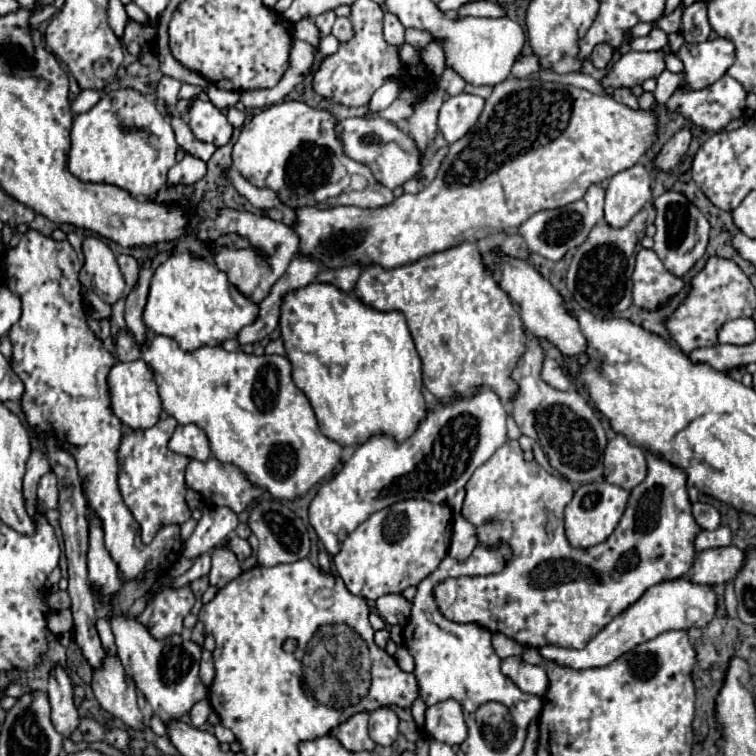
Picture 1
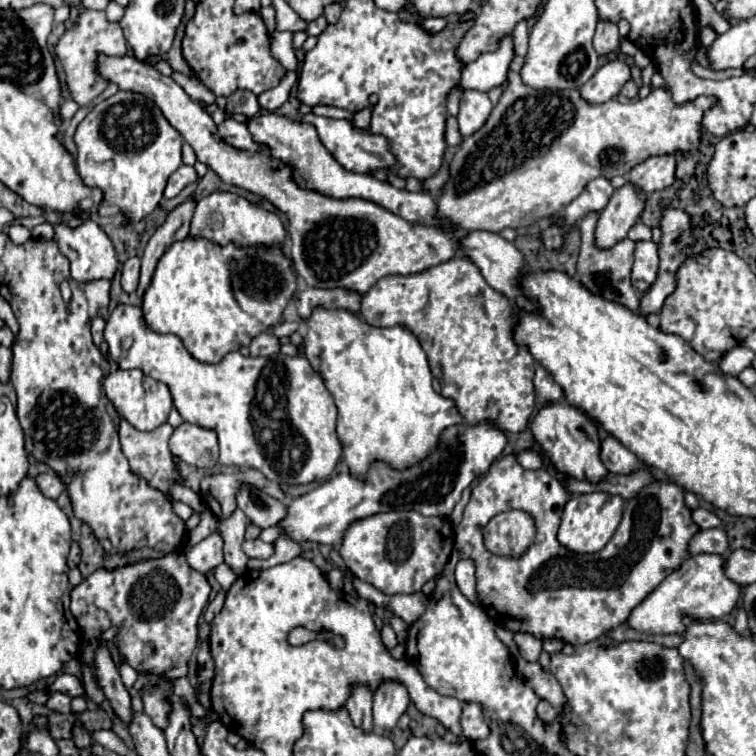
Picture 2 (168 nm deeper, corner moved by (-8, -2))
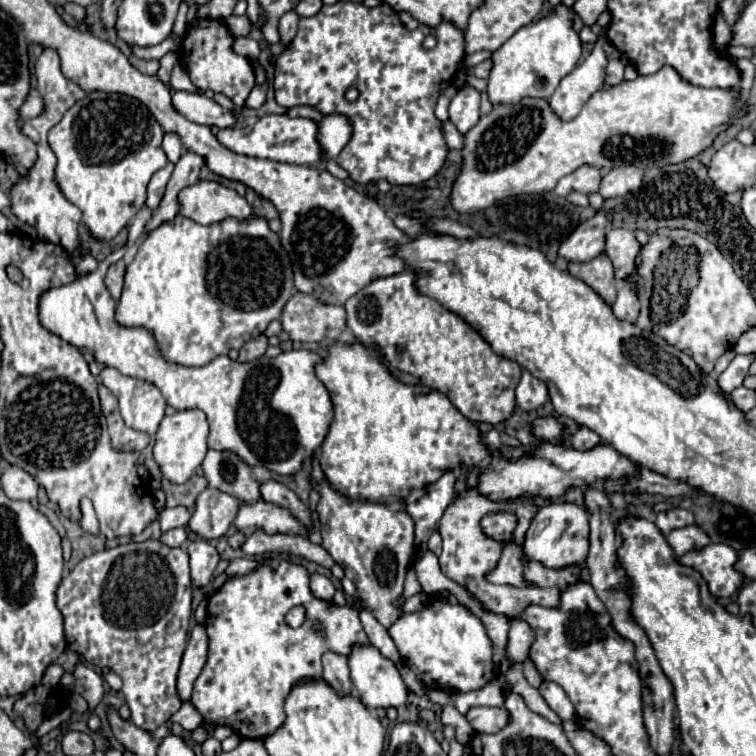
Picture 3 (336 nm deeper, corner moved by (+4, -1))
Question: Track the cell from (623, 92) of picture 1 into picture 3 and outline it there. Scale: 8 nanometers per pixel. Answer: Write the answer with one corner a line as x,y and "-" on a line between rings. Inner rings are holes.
612,58
612,60
608,62
608,66
606,66
606,78
604,78
604,82
606,82
608,86
616,86
616,84
620,84
622,80
624,80
624,64
622,64
620,60

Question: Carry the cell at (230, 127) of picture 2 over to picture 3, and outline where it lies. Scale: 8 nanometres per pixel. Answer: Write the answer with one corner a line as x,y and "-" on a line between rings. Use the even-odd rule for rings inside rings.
272,114
260,118
254,126
242,126
242,128
226,128
220,130
218,140
222,146
236,154
252,156
252,158
268,158
276,162
288,162
288,164
306,164
306,166
318,166
322,162
320,146
316,144
316,122
310,118
288,118
286,114

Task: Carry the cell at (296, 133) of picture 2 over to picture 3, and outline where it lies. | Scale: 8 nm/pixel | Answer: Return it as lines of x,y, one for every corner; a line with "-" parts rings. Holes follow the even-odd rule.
174,92
172,106
190,122
194,124
206,124
206,126
218,126
218,128
232,128
236,124
236,118
230,114
230,110
216,104
212,98
206,98
198,92

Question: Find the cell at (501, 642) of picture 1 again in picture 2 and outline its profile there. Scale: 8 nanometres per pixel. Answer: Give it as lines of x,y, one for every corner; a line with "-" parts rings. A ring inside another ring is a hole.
516,633
514,643
526,661
536,661
538,655
542,653
542,641
532,637
530,633

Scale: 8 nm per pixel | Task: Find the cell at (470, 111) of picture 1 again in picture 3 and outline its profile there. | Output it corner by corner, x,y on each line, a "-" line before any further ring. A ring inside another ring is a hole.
462,86
458,94
450,102
450,122
466,134
472,126
476,126
480,118
480,92
472,86

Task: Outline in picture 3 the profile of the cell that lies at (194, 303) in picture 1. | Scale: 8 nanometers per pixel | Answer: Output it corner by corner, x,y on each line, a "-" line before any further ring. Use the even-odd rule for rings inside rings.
176,214
172,220
160,224
158,228
150,230
144,240
140,242
138,246
138,252
134,256
134,260
126,266
126,274
124,274
124,288
122,288
122,296
118,300
118,306
116,306
116,322
120,326
140,326
140,328
146,328
148,332
152,332
154,340
156,340
156,346
158,346
158,352
164,356
166,362
172,362
172,364
180,364
180,366
204,366
208,364
210,360
214,360
216,356
220,354
228,354
232,348
240,350
244,342
260,336
266,326
272,322
272,320
278,320
280,314
282,314
282,308
284,304
290,300
292,296
292,288
294,288
294,278
292,278
292,266
290,266
290,256
288,252
284,250
282,242
280,242
280,236
276,232
270,230
268,226
268,220
262,218
262,216
252,216
248,220
236,220
232,216
216,222
216,224
208,224
208,226
202,226
182,214
-
242,270
250,270
250,282
248,282
248,288
242,292

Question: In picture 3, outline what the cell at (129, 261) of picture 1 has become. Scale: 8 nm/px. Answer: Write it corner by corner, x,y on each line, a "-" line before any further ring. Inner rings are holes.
118,260
116,264
112,264
106,272
106,288
110,290
112,298
118,300
120,298
120,292
122,292
122,282
124,282
124,272
126,272
126,264
122,260

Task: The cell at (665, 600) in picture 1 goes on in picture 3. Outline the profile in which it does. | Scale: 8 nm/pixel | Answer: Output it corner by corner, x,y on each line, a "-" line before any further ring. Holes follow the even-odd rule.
708,544
700,550
692,550
680,558
680,564
696,568
708,582
710,592
716,598
728,598
742,586
742,574
734,564
738,552
728,544

